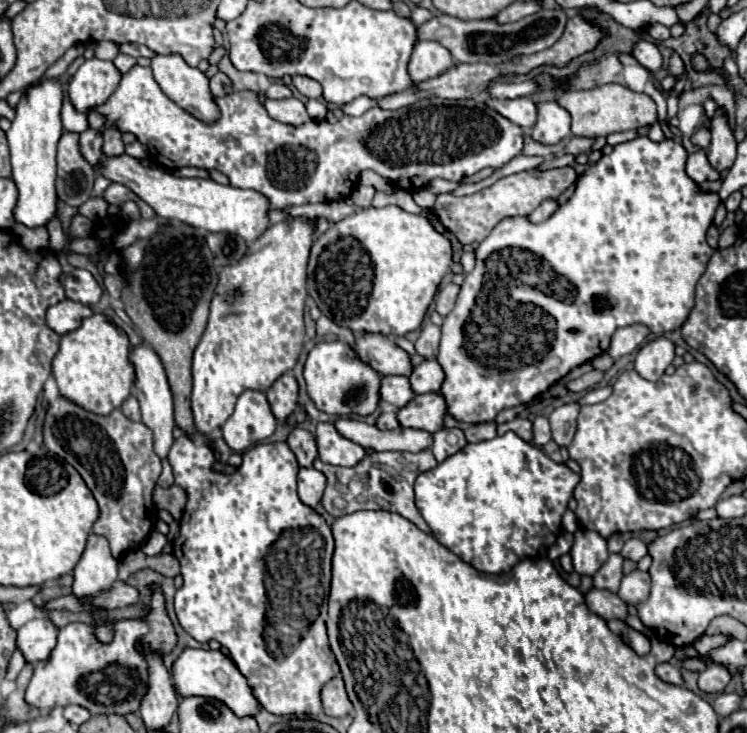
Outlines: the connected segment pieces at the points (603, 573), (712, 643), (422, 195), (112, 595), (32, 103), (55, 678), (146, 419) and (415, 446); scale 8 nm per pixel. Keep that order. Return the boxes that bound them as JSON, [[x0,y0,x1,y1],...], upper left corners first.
[[594,553,622,593],[694,635,726,655],[414,189,436,209],[92,581,140,609],[6,79,62,229],[26,587,176,715],[130,345,174,459],[334,419,432,451]]

